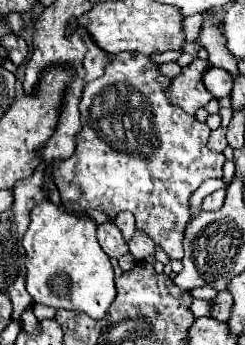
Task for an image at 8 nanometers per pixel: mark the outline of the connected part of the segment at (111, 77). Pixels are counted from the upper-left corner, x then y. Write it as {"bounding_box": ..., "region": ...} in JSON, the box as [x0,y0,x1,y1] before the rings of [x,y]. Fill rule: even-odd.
{"bounding_box":[54,53,224,259],"region":[[[118,53],[106,65],[100,79],[88,83],[80,99],[82,131],[78,133],[76,151],[68,159],[54,161],[54,183],[58,185],[62,205],[70,211],[102,209],[112,219],[120,211],[132,211],[136,227],[146,231],[170,259],[182,259],[184,227],[190,221],[192,193],[212,177],[222,177],[224,155],[206,147],[210,127],[170,103],[166,89],[172,79],[158,71],[158,65],[146,55]]]}

